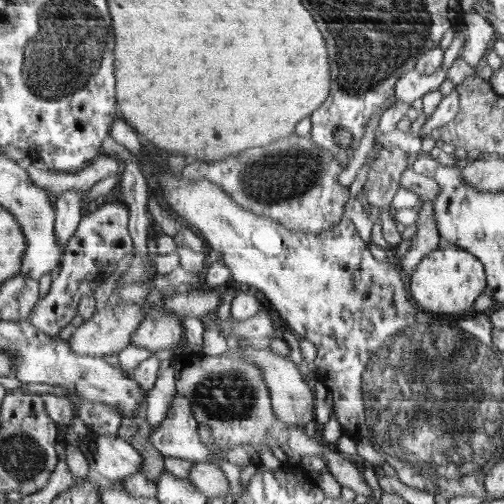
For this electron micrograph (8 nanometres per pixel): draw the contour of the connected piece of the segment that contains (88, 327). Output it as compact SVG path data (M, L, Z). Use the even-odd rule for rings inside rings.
M119 304L105 306L103 310L94 312L93 316L78 327L69 338L71 348L86 358L103 357L107 354L120 353L131 345L133 335L141 328L147 318L143 306L139 304Z

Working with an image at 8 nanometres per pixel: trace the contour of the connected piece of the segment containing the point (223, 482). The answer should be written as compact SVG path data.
M194 462L189 480L210 498L220 498L229 494L229 480L215 463Z

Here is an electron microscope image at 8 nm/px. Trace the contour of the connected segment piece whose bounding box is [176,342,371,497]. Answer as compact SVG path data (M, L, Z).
M235 342L220 355L196 355L189 358L179 374L176 388L193 406L197 422L210 427L215 444L221 448L251 444L257 450L263 446L282 448L288 461L282 464L302 466L304 456L325 457L330 474L355 494L371 496L371 488L355 463L337 450L332 451L321 442L309 438L304 431L294 425L284 423L274 412L271 394L264 377L263 369L253 361L248 361L246 352Z

